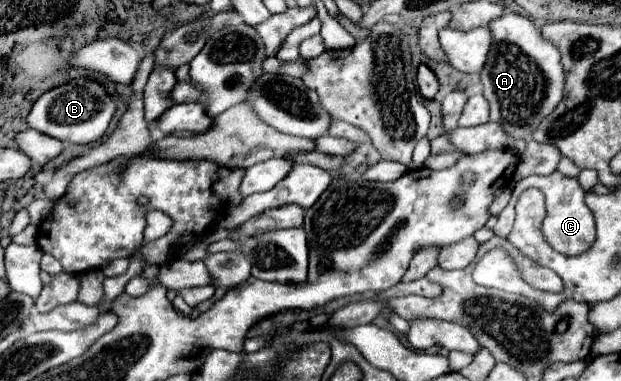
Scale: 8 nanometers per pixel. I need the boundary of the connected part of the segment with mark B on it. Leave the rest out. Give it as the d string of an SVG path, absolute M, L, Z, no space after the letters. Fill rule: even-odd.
M78 77L40 95L40 99L34 103L28 115L28 125L60 141L92 143L92 141L98 141L106 133L114 113L116 113L114 95L110 95L102 83L90 77Z

